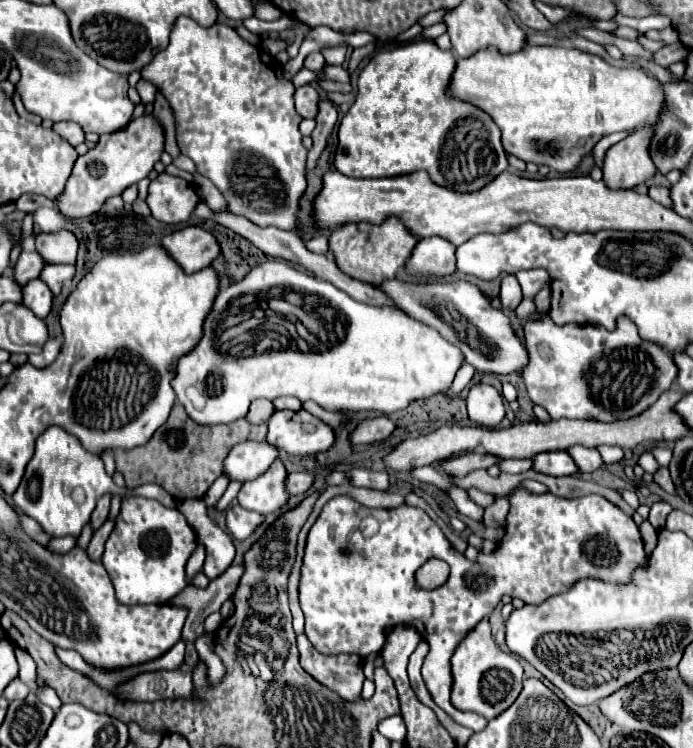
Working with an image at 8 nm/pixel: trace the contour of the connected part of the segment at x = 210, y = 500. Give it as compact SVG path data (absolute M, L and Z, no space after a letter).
M221 475L218 477L212 486L209 488L208 492L206 493L204 497L204 501L208 507L213 506L218 502L218 500L221 498L225 490L227 489L227 486L229 485L229 479L226 475Z

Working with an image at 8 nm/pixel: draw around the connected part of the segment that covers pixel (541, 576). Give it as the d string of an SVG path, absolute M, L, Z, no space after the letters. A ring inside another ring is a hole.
M514 492L510 496L510 512L506 516L504 538L498 542L492 554L480 554L474 562L470 562L448 542L440 526L422 508L414 508L408 504L402 504L392 510L364 508L350 496L336 496L322 508L316 524L310 528L308 534L300 578L300 606L306 616L306 636L312 646L316 646L316 650L322 654L356 652L364 658L372 652L380 652L386 640L386 626L414 626L420 636L430 644L430 652L422 666L422 678L434 702L458 724L480 732L488 724L484 716L460 712L450 704L450 656L454 654L458 642L468 634L468 630L474 628L484 616L490 616L490 612L498 606L504 594L520 598L524 604L542 604L550 596L564 594L570 590L572 584L590 576L602 582L628 584L632 580L634 570L642 568L644 564L648 564L648 554L644 550L644 540L638 524L632 520L632 516L624 514L618 506L598 494L582 498L560 498L550 492ZM430 558L440 558L448 562L450 578L434 590L422 590L416 584L416 570Z

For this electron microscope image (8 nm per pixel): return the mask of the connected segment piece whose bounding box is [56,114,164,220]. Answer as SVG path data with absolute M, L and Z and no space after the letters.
M142 114L140 118L134 118L126 128L120 128L112 134L102 134L98 144L76 160L66 188L56 200L60 214L70 220L80 220L98 212L110 196L122 194L130 184L146 178L154 164L160 160L162 152L164 130L154 114Z

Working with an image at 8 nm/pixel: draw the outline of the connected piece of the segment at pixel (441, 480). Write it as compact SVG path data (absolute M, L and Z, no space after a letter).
M433 466L415 468L412 470L411 475L419 481L434 484L442 490L455 487L454 483L445 473L437 470Z

